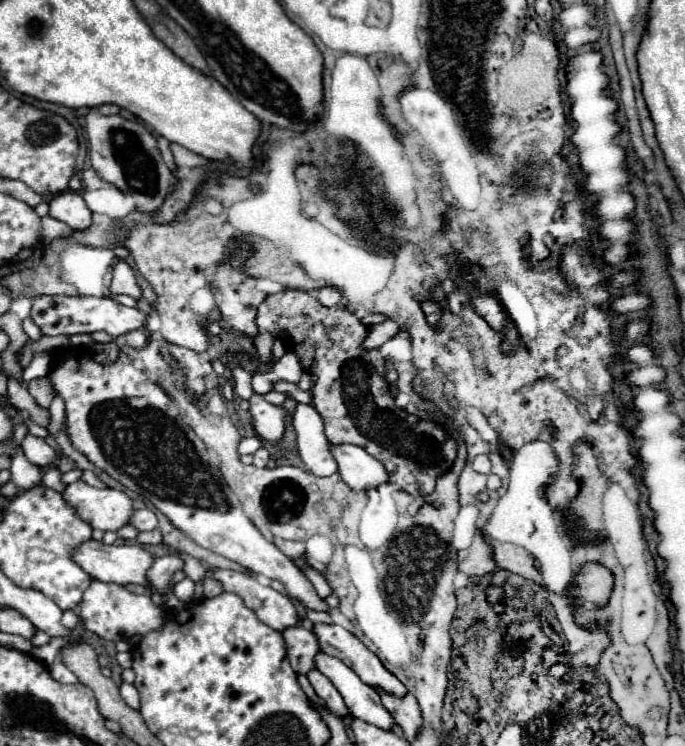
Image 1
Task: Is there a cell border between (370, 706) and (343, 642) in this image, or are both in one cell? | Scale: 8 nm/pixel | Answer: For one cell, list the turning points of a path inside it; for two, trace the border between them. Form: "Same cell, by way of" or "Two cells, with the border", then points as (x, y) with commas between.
Two cells, with the border (321, 652), (340, 659), (342, 663), (345, 663), (360, 677), (362, 683), (378, 690)

